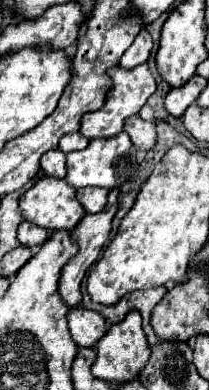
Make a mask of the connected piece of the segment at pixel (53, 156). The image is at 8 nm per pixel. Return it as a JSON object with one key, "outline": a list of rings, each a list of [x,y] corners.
{"outline":[[[60,149],[48,151],[42,157],[42,169],[50,177],[58,177],[58,179],[66,177],[66,153],[62,153]]]}

